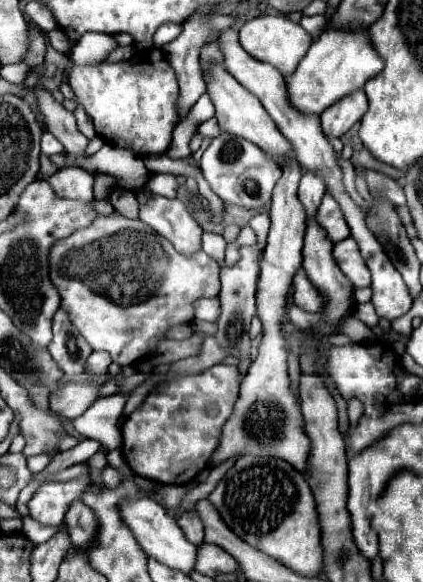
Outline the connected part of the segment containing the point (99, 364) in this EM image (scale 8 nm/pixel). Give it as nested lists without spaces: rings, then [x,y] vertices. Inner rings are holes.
[[[92,351],[90,357],[86,359],[86,369],[84,373],[90,373],[90,375],[104,375],[108,365],[110,365],[110,355],[106,351]]]

